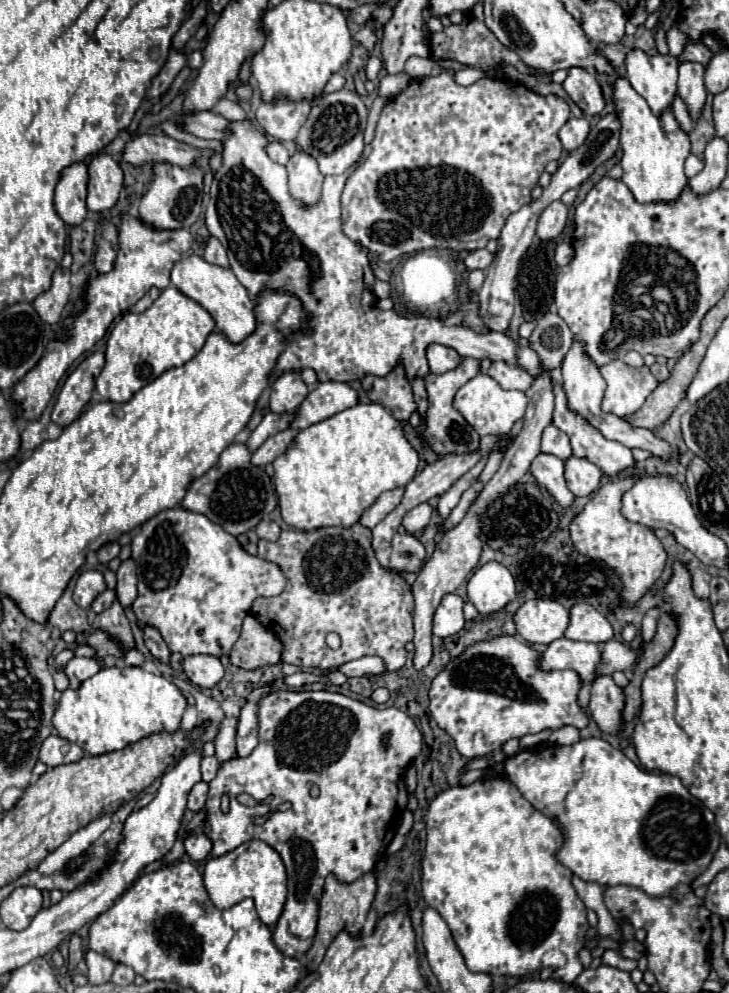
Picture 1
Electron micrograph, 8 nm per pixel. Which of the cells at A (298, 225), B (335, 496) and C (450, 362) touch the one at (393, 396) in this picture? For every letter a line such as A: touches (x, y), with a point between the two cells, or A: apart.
A: touches (388, 373)
B: touches (388, 409)
C: apart

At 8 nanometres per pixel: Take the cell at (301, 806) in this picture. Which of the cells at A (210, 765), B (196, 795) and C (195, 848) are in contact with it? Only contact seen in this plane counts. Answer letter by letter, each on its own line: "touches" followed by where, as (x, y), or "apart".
A: touches (215, 775)
B: touches (207, 795)
C: touches (209, 838)

